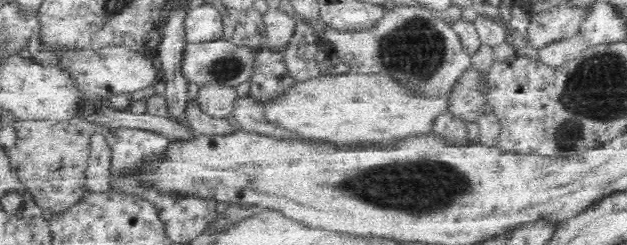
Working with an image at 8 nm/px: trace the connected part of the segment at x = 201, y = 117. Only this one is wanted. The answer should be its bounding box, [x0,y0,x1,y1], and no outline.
[184,95,236,136]

